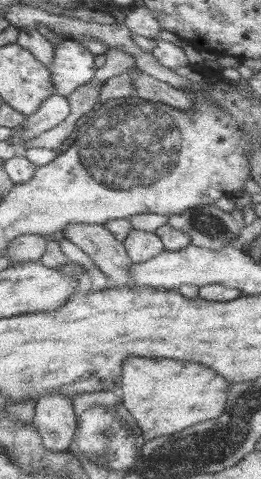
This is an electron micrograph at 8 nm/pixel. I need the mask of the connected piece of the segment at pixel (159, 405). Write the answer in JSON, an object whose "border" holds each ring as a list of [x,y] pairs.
{"border":[[[130,357],[122,363],[119,394],[145,440],[167,436],[223,414],[227,402],[228,381],[191,361]]]}

